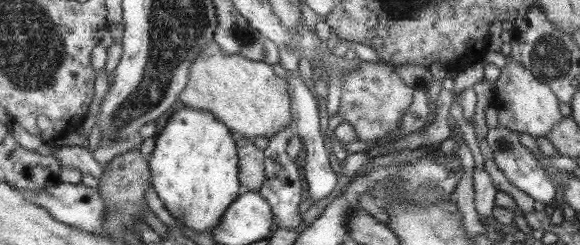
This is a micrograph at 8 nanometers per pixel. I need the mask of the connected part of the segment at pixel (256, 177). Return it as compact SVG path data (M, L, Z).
M238 134L239 147L239 181L241 193L257 192L267 181L264 151L253 144L253 139Z

